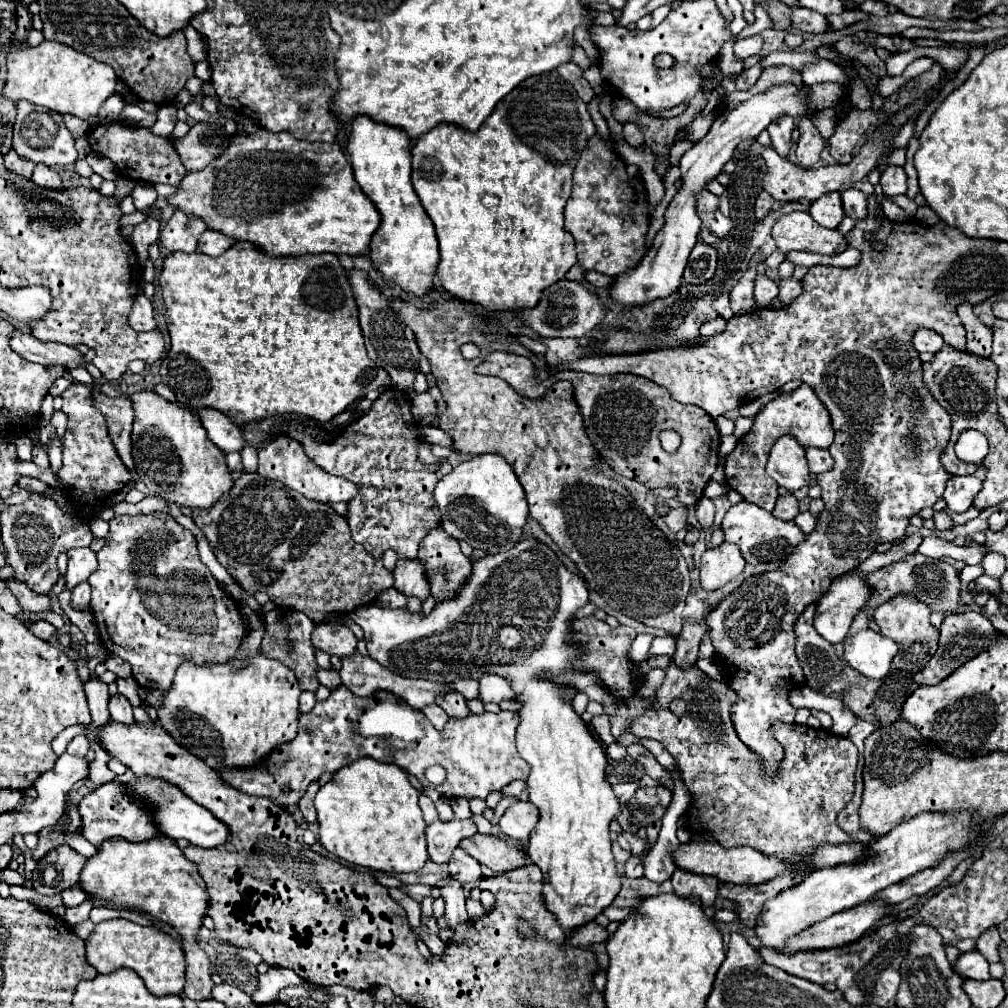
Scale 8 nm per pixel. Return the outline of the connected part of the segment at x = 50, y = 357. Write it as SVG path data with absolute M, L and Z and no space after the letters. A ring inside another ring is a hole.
M15 330L9 338L9 346L19 354L25 356L25 360L29 362L37 362L37 364L61 364L65 368L75 368L75 366L83 366L81 362L81 354L65 344L57 344L57 342L41 342L37 338L33 338L31 334L19 332Z

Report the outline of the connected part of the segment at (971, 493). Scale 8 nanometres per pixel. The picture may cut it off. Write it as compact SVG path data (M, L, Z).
M979 468L971 476L951 476L943 494L943 498L947 498L947 508L959 514L967 512L973 506L973 498L981 490L981 476L985 476L985 468Z

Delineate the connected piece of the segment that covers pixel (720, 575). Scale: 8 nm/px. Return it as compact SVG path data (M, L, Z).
M723 542L717 548L709 548L701 558L701 586L705 590L717 590L745 568L745 560L735 544Z

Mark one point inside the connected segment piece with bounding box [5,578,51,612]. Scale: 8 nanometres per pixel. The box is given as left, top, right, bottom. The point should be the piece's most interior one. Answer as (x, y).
(27, 598)

